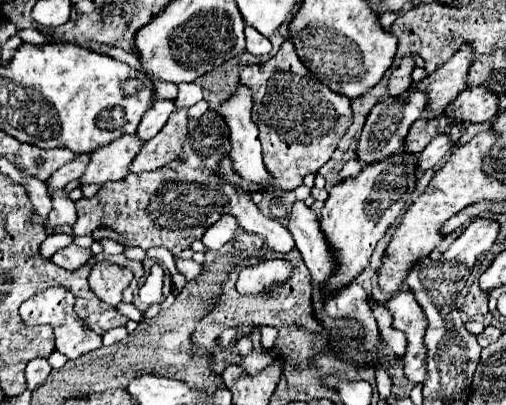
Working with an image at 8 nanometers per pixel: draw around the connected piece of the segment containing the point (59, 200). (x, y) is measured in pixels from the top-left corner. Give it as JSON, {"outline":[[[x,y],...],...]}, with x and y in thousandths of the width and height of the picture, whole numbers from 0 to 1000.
{"outline":[[[126,472],[107,477],[103,496],[107,496],[107,516],[99,521],[99,531],[83,551],[93,583],[103,580],[111,560],[123,560],[123,556],[146,560],[146,546],[154,541],[150,506],[146,506],[146,496],[138,496],[138,486]]]}

